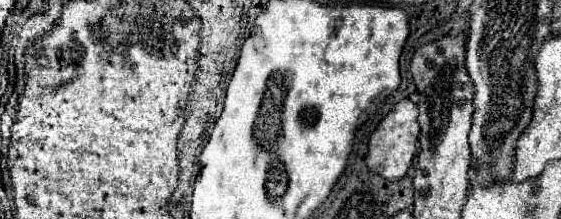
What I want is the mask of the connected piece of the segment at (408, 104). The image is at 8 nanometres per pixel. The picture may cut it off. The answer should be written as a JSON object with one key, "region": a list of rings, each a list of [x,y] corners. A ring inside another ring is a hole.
{"region":[[[403,99],[399,101],[389,113],[387,117],[379,123],[379,127],[373,131],[371,139],[369,139],[369,151],[367,151],[367,165],[371,171],[381,173],[385,179],[395,181],[407,175],[415,151],[417,151],[417,139],[419,139],[419,123],[417,123],[417,115],[419,115],[419,107],[411,101],[411,99]]]}

